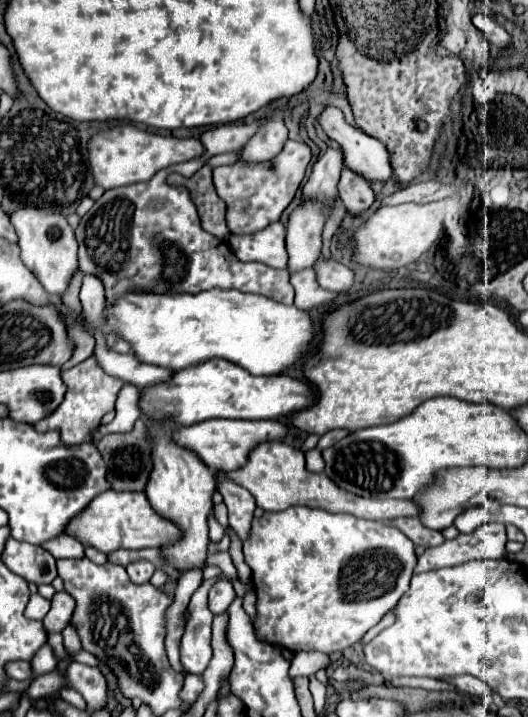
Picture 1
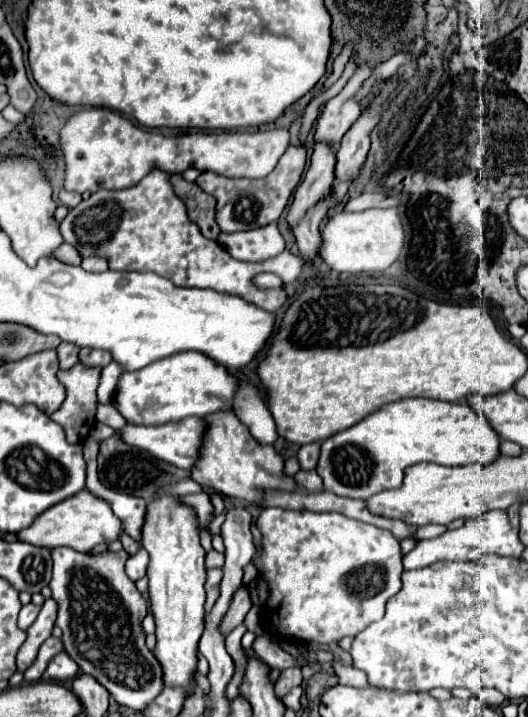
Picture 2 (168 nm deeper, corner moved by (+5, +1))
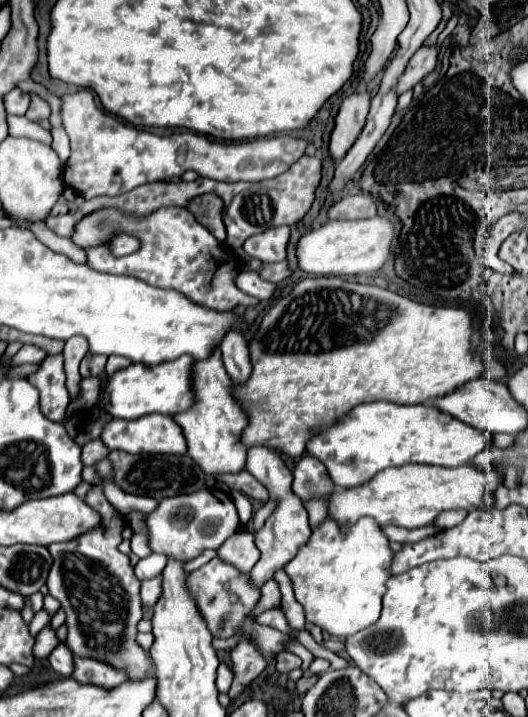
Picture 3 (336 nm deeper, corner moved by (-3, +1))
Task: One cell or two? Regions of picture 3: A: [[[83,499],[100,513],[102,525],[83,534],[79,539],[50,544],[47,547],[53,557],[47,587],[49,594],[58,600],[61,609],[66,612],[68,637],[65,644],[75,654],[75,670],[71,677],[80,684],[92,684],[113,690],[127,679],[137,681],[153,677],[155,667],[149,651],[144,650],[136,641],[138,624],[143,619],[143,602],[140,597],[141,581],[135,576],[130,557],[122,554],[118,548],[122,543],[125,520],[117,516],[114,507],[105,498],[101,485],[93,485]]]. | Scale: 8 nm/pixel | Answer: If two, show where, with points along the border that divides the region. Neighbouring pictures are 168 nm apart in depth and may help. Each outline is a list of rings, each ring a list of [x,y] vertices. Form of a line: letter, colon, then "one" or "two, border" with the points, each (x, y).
A: two, border (75, 655), (107, 663), (121, 670), (127, 678)

